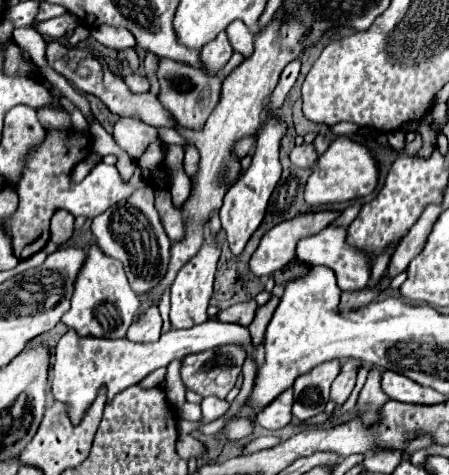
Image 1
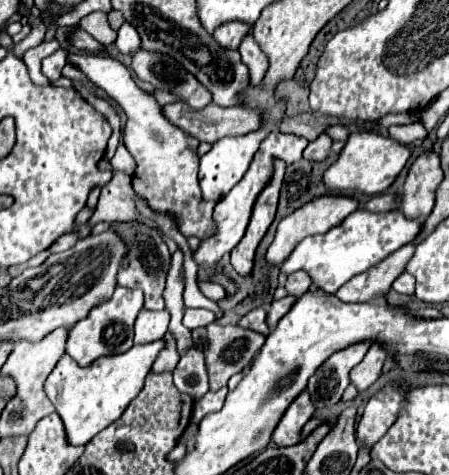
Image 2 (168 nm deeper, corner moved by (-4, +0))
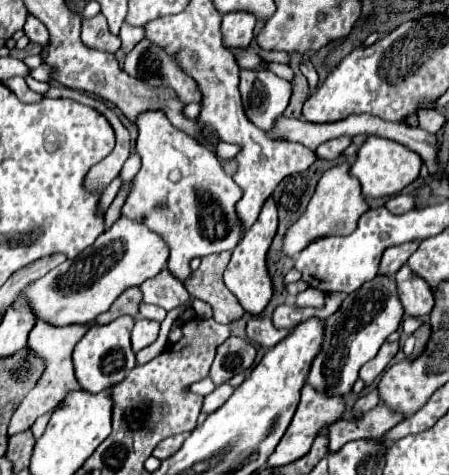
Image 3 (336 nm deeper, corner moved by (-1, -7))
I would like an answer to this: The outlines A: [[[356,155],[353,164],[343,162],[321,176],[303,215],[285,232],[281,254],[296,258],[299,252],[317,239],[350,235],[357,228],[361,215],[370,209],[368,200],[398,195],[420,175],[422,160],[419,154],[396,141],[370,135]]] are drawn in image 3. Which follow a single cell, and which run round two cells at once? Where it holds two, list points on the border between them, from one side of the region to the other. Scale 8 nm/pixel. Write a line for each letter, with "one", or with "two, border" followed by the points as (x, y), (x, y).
A: two, border (350, 164), (348, 172), (357, 180), (360, 185), (361, 194), (367, 200)

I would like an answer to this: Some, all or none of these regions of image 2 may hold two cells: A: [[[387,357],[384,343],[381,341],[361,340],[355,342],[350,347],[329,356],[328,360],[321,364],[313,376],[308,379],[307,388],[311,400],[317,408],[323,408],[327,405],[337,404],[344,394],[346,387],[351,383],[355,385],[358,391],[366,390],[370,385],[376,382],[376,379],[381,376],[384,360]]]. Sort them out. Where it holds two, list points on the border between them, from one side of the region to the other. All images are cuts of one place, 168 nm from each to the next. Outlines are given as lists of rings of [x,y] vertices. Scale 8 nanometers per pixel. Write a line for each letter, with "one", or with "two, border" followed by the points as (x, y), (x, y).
A: two, border (373, 341), (362, 359), (350, 371), (349, 380), (351, 382)

